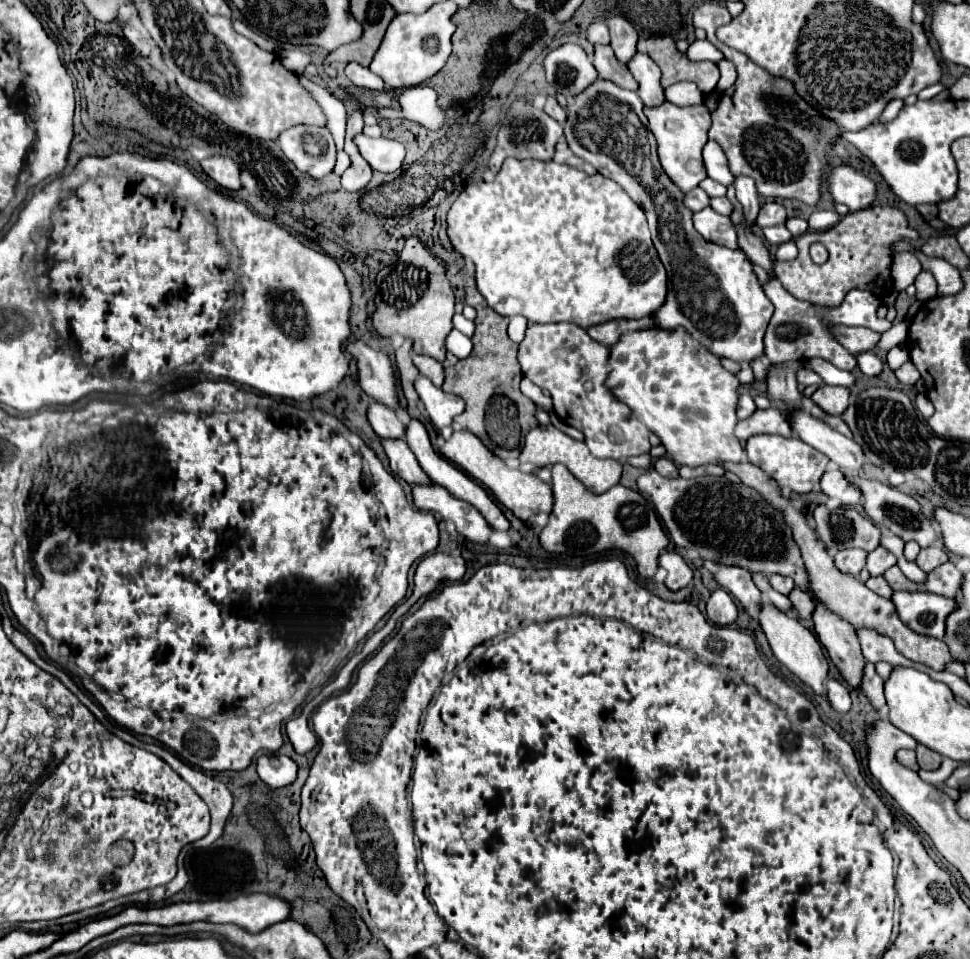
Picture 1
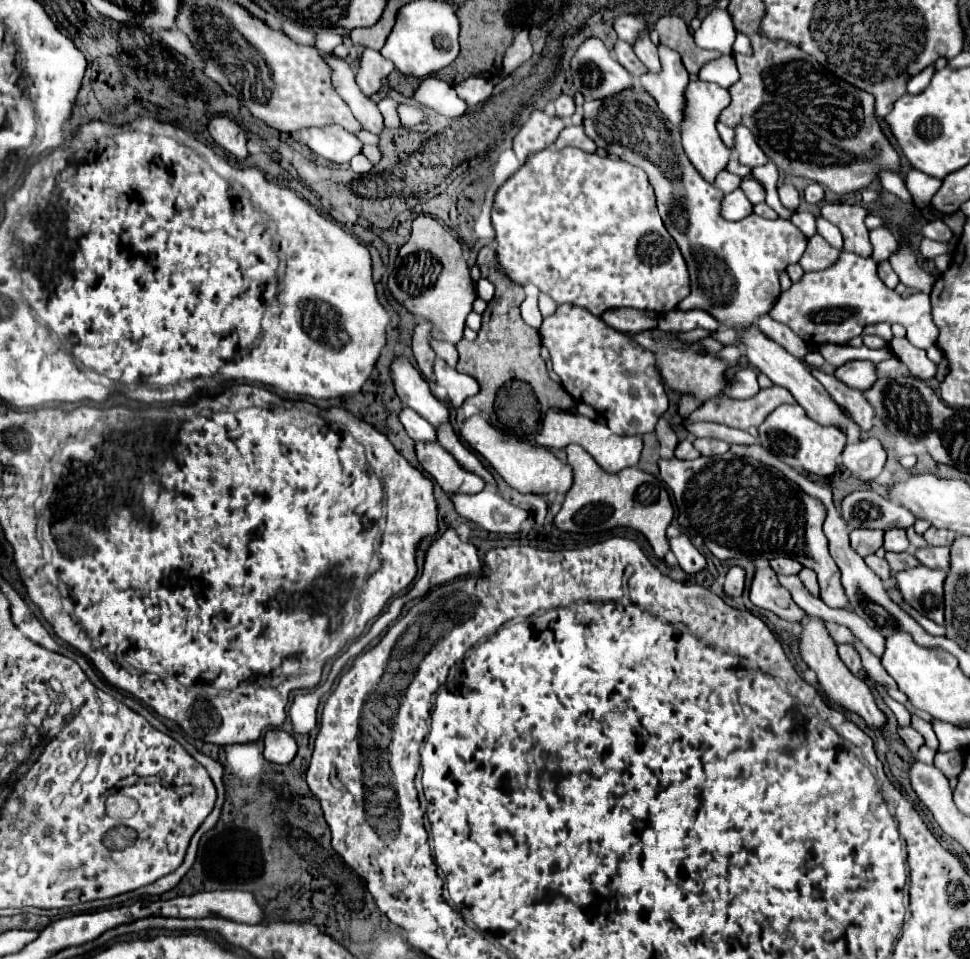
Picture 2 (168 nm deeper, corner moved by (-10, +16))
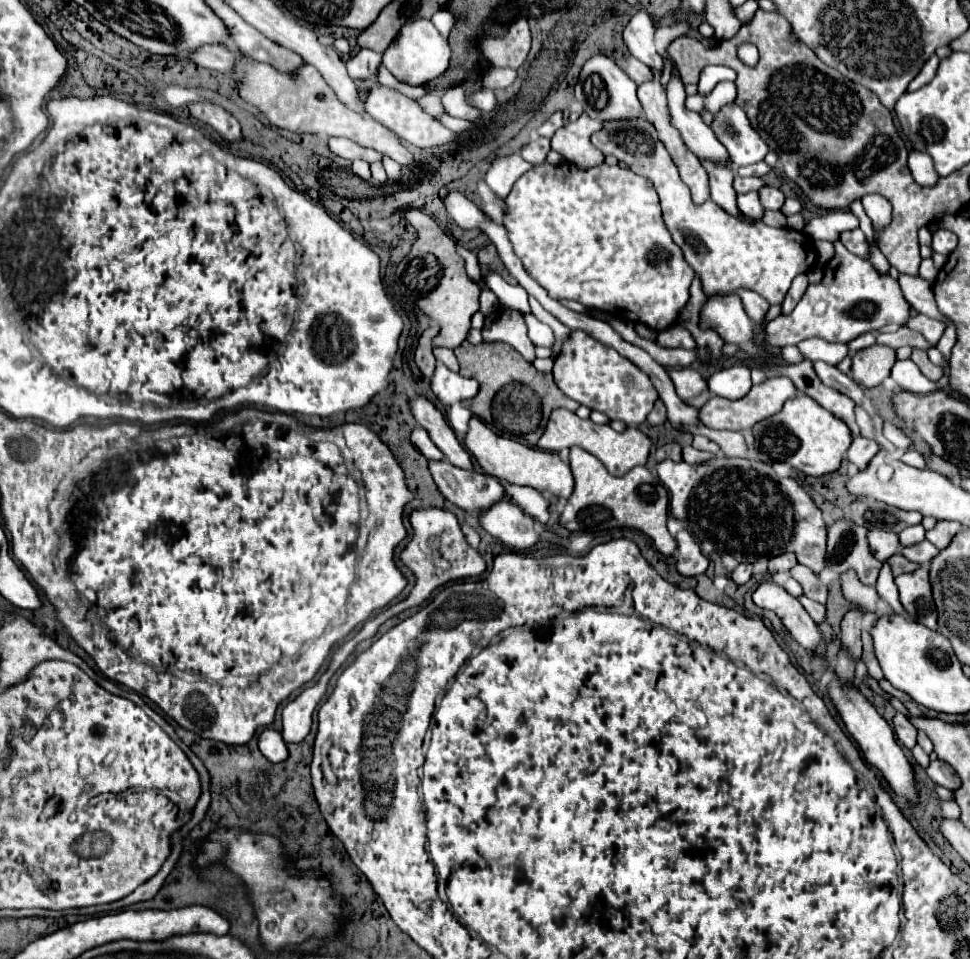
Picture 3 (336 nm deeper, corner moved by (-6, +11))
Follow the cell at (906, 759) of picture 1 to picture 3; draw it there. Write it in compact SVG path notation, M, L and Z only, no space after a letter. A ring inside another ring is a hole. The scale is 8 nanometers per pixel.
M901 713L895 715L893 729L895 729L895 735L897 735L897 739L901 741L903 747L907 747L907 749L915 747L915 743L917 743L917 739L915 739L917 737L917 729L913 727L913 723L905 715L901 715Z

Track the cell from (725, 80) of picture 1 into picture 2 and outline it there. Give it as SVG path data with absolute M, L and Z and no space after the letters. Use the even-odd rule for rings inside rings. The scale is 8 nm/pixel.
M737 32L737 40L735 40L735 44L733 44L733 50L735 50L735 52L741 52L741 54L749 54L749 56L751 56L751 52L753 52L749 38L747 38L745 34L741 34L741 32Z

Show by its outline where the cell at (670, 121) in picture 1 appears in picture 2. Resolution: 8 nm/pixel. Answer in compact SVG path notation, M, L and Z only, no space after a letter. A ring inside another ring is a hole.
M689 82L687 92L687 106L685 106L685 120L683 120L683 128L681 128L681 138L683 138L683 148L687 158L691 160L691 164L697 168L697 172L707 180L707 182L715 182L715 176L725 170L731 150L723 144L715 124L719 118L719 112L731 102L731 94L727 88L721 88L719 84L713 82Z

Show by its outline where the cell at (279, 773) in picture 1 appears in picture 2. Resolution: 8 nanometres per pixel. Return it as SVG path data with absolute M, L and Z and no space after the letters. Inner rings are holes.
M267 730L265 734L265 758L273 764L287 764L297 754L297 744L285 730Z

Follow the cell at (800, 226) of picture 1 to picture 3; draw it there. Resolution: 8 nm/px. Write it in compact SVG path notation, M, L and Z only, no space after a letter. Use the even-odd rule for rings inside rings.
M835 241L835 257L823 267L823 279L819 283L809 283L801 301L789 315L779 315L767 323L767 339L765 345L785 347L797 345L805 339L819 337L825 341L847 343L867 331L879 331L887 323L907 325L917 333L921 333L931 345L937 345L945 325L937 319L929 319L927 315L909 317L909 303L903 299L899 283L889 275L879 275L873 265L861 257L849 253L841 241ZM825 307L825 309L815 309ZM937 337L937 339L931 339Z

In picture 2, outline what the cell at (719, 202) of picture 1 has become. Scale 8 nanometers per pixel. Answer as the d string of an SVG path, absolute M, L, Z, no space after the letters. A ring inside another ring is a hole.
M743 178L743 184L741 184L741 190L747 194L747 198L753 202L753 204L759 204L759 202L765 202L765 188L761 182L757 182L755 178Z

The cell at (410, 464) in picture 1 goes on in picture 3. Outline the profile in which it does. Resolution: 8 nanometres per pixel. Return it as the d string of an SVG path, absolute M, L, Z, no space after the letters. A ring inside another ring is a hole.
M429 461L429 471L443 497L463 511L477 513L503 499L501 483L487 473L459 469L449 461Z

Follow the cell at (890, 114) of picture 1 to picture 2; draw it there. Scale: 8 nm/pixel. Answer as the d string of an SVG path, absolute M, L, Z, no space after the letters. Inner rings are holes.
M929 66L929 68L931 70L923 70L923 72L919 72L917 76L913 76L909 80L909 84L907 84L907 92L909 94L919 94L919 92L923 92L929 86L929 80L931 80L931 76L935 72L935 66Z

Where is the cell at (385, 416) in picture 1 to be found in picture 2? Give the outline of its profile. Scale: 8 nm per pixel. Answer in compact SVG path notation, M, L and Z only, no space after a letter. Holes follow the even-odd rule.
M403 408L399 414L399 420L405 426L405 432L409 434L411 440L415 440L415 442L437 442L435 440L435 428L427 420L423 420L415 410Z

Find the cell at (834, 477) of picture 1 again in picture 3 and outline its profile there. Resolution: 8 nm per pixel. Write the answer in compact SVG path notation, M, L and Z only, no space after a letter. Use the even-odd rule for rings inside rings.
M853 437L853 443L851 447L847 449L847 461L855 463L857 469L867 469L869 461L875 457L875 453L879 451L879 445L873 441L873 439L867 439L867 437Z

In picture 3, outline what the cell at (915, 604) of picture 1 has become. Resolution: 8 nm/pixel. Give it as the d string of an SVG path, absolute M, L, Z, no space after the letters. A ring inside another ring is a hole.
M923 565L913 573L903 573L895 577L895 585L899 587L901 603L909 617L929 629L937 629L937 609L931 597L929 585L929 567Z

